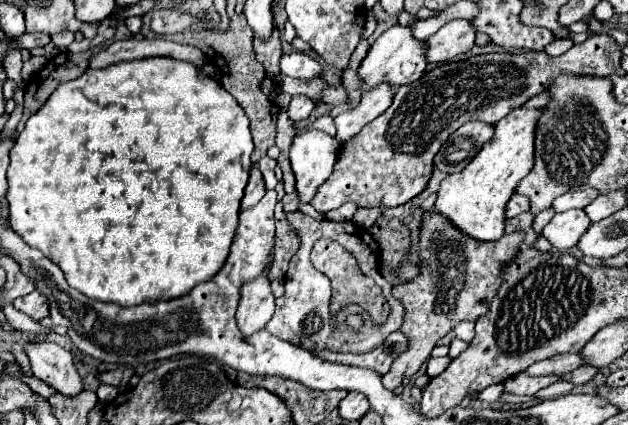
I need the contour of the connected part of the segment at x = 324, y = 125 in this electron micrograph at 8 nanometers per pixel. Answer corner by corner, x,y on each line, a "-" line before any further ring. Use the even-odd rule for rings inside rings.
325,114
325,116
319,116
315,122
311,122
309,126
305,126
303,130
309,130
309,128
315,128
315,130
321,130
321,132
325,132
325,134
329,134
329,136
336,135
336,126
334,122
334,118
329,116
329,114

